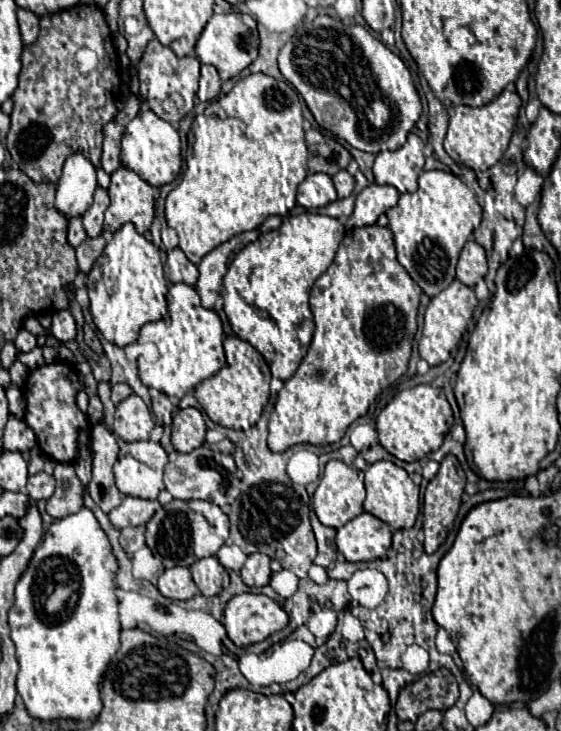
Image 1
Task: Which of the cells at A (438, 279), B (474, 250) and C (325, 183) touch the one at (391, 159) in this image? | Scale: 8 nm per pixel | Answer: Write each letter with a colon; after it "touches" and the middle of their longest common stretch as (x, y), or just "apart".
A: touches (417, 184)
B: apart
C: apart

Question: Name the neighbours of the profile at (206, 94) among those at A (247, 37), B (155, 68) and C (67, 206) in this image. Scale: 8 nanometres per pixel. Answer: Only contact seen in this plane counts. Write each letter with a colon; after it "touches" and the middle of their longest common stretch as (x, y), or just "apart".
A: touches (215, 68)
B: touches (198, 81)
C: apart

